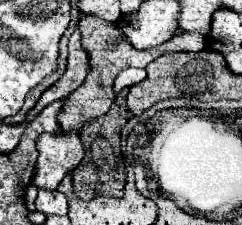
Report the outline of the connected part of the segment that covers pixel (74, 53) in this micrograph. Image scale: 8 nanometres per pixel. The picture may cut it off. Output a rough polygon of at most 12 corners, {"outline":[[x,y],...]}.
{"outline":[[78,30],[68,42],[68,70],[28,112],[24,122],[50,102],[66,98],[90,70]]}

